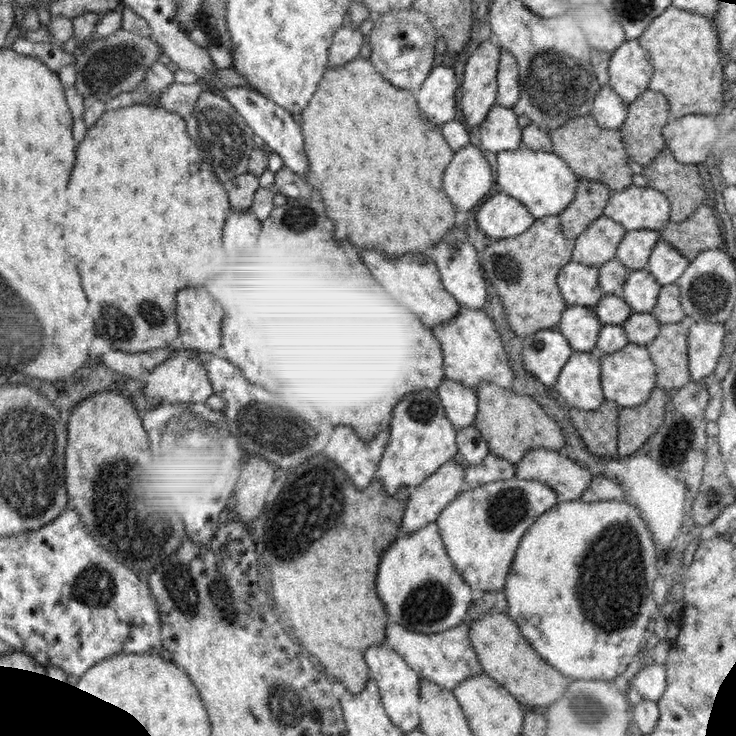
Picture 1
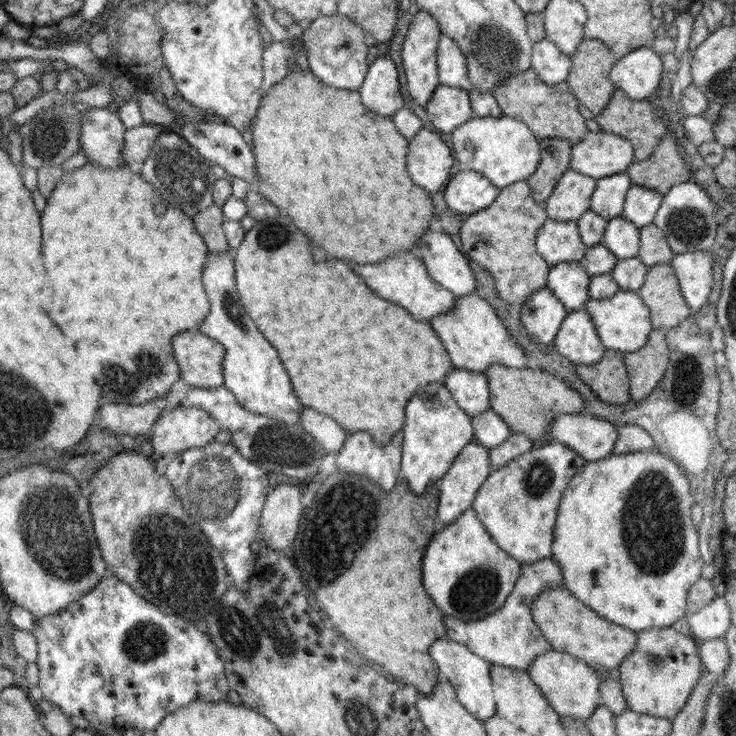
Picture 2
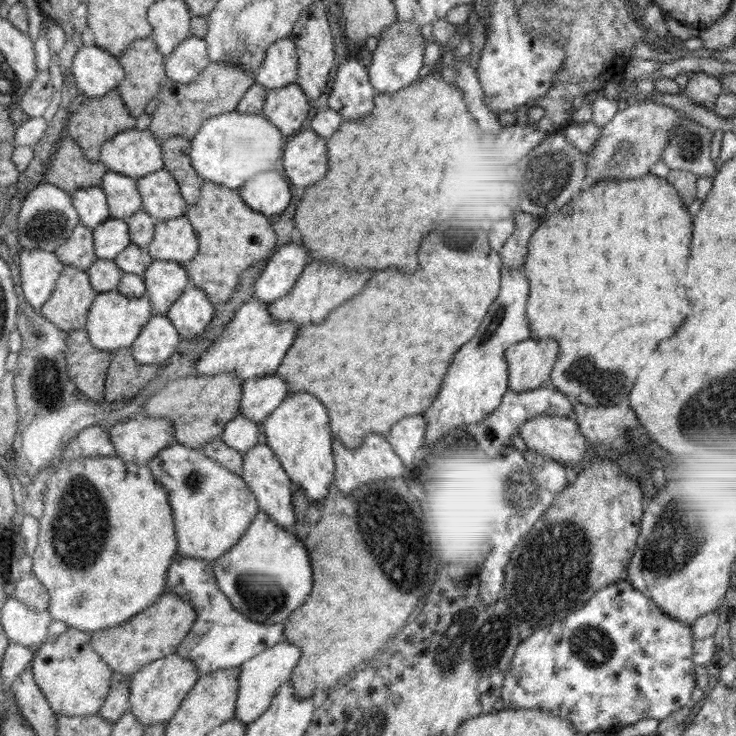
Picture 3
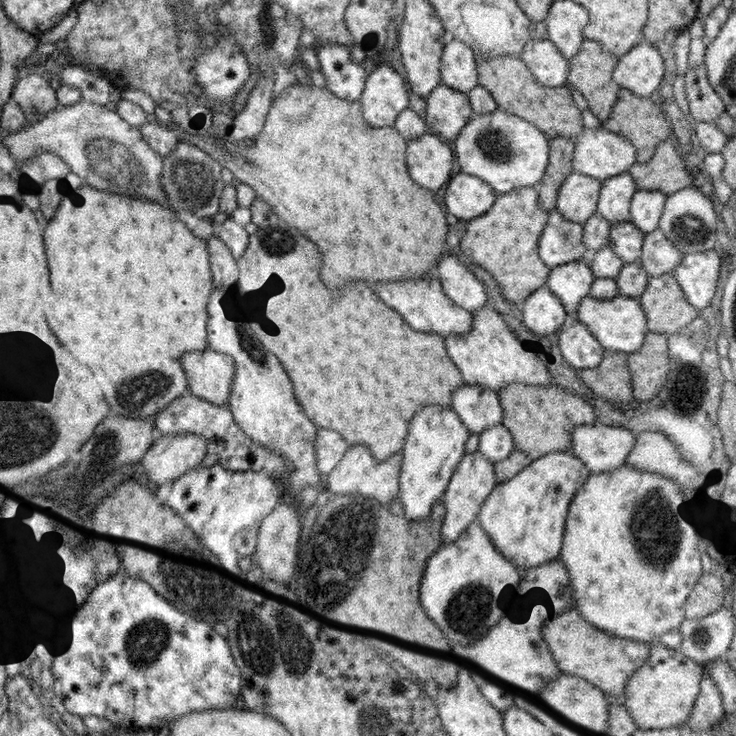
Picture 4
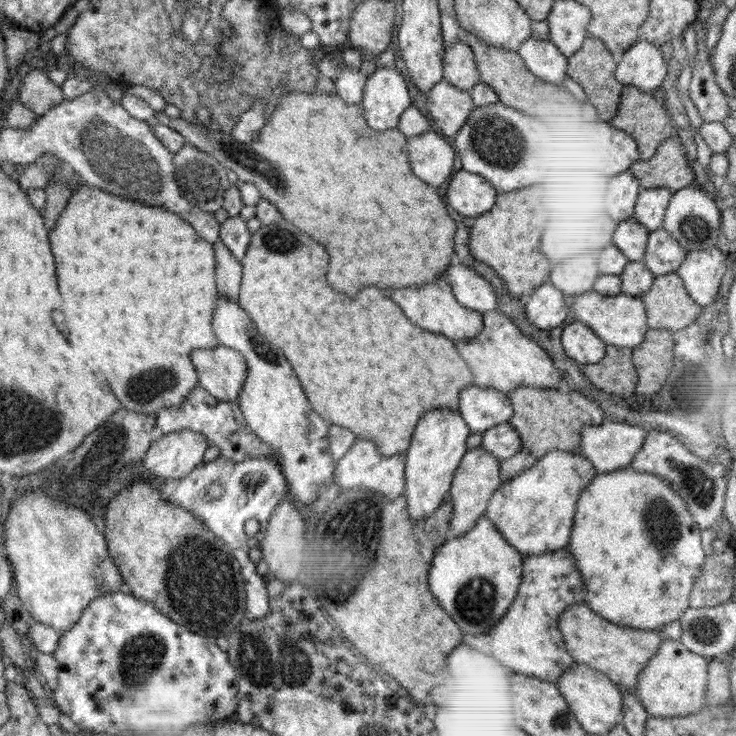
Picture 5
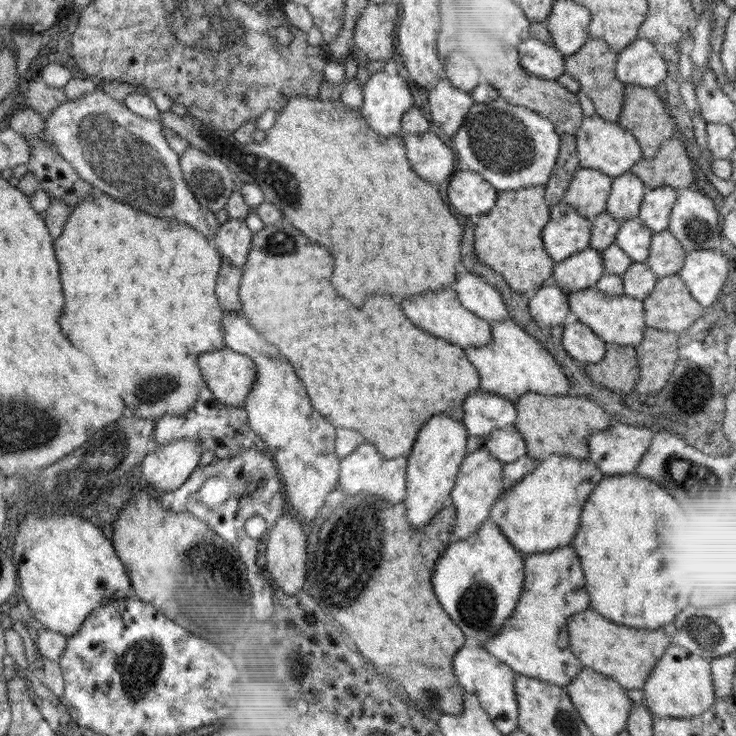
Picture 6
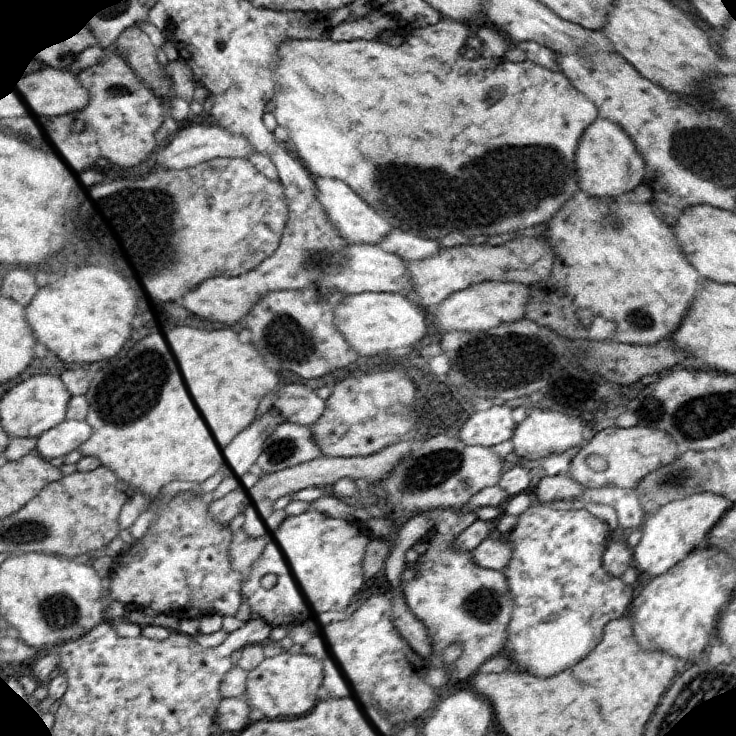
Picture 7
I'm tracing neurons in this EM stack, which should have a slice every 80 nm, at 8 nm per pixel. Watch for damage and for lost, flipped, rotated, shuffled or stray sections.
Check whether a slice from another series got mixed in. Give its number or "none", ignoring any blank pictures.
7

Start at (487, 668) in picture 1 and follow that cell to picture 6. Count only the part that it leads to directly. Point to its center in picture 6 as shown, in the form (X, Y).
(626, 654)

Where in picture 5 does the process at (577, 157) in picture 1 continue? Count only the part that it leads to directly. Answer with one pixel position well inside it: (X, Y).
(502, 69)

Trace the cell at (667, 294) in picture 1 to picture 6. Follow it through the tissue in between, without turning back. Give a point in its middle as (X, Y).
(667, 254)

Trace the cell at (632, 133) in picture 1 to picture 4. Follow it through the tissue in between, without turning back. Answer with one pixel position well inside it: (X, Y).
(591, 71)

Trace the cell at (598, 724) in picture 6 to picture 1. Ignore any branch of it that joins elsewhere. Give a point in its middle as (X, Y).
(495, 718)

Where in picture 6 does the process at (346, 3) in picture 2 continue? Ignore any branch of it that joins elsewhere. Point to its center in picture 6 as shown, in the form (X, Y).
(375, 35)

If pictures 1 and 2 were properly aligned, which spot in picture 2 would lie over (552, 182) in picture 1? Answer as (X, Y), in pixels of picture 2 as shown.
(510, 148)

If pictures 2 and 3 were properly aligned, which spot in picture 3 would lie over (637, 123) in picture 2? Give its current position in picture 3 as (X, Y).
(98, 123)

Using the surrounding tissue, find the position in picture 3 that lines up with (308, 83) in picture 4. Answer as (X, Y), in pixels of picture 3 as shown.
(426, 82)

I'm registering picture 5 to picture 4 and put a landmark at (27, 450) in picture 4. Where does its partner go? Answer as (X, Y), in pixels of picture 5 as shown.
(32, 439)

